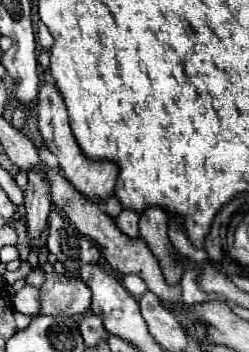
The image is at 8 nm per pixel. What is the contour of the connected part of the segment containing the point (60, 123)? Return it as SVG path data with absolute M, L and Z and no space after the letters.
M45 71L48 75L43 75L40 82L40 90L38 96L38 126L42 132L42 140L46 142L46 146L50 150L54 150L54 154L60 160L60 168L64 170L66 180L70 180L70 184L80 190L84 196L88 198L108 198L114 192L114 184L118 178L118 164L110 162L110 160L88 160L84 156L84 152L80 150L70 124L68 124L68 110L62 98L62 92L58 90L58 86L54 86L54 80L49 71Z

